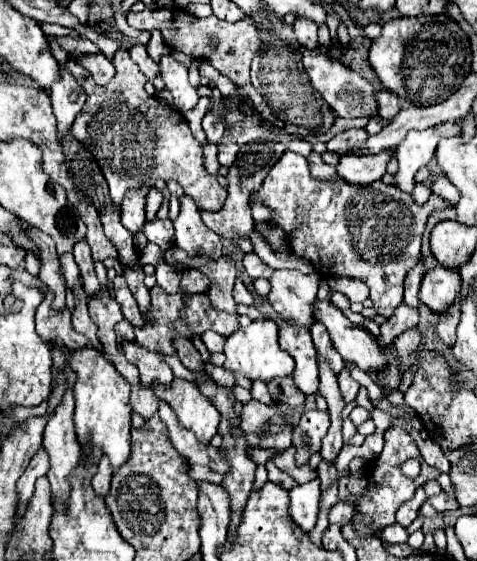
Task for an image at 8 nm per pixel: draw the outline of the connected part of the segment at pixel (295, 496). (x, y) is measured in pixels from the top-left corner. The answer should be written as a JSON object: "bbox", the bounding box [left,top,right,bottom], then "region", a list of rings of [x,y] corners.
{"bbox":[289,479,319,533],"region":[[[313,479],[303,485],[295,485],[289,489],[289,515],[291,519],[307,533],[317,523],[317,509],[319,509],[319,479]]]}

